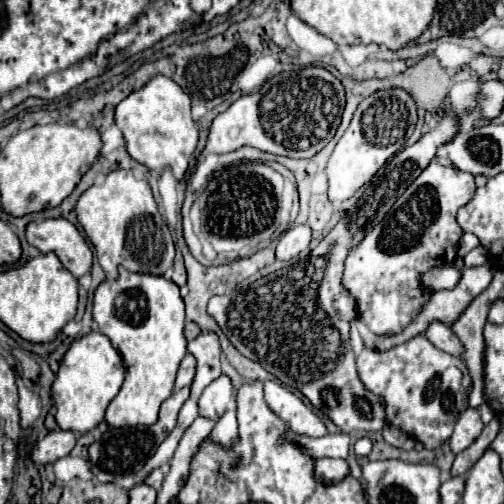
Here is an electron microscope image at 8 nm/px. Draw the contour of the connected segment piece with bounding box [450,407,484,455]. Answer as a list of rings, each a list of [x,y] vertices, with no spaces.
[[[472,407],[466,409],[454,427],[454,433],[450,437],[450,449],[458,455],[480,437],[482,429],[484,429],[484,423],[480,419],[478,409],[472,409]]]

